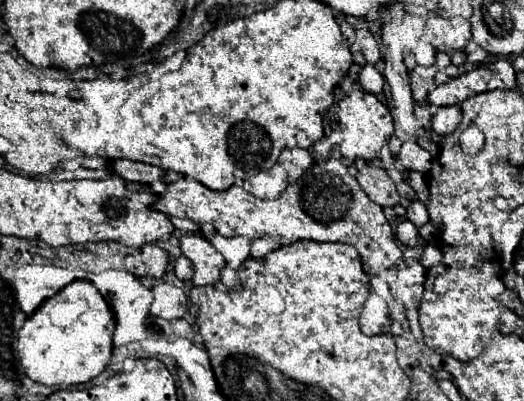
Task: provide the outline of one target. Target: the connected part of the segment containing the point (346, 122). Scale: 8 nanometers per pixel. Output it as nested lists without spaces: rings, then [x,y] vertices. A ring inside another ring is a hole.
[[[352,89],[348,95],[344,95],[338,101],[338,125],[342,133],[340,153],[342,157],[353,162],[357,158],[372,160],[380,147],[386,143],[388,135],[392,133],[392,121],[388,119],[384,105],[378,101],[378,97],[366,89]]]

